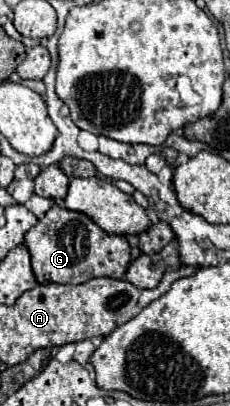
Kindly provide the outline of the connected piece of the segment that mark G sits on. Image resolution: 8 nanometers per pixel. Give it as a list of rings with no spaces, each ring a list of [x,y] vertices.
[[[61,206],[51,210],[25,234],[25,246],[31,254],[31,268],[41,284],[83,284],[91,278],[123,278],[131,264],[131,248],[125,236],[103,232],[87,214]]]

